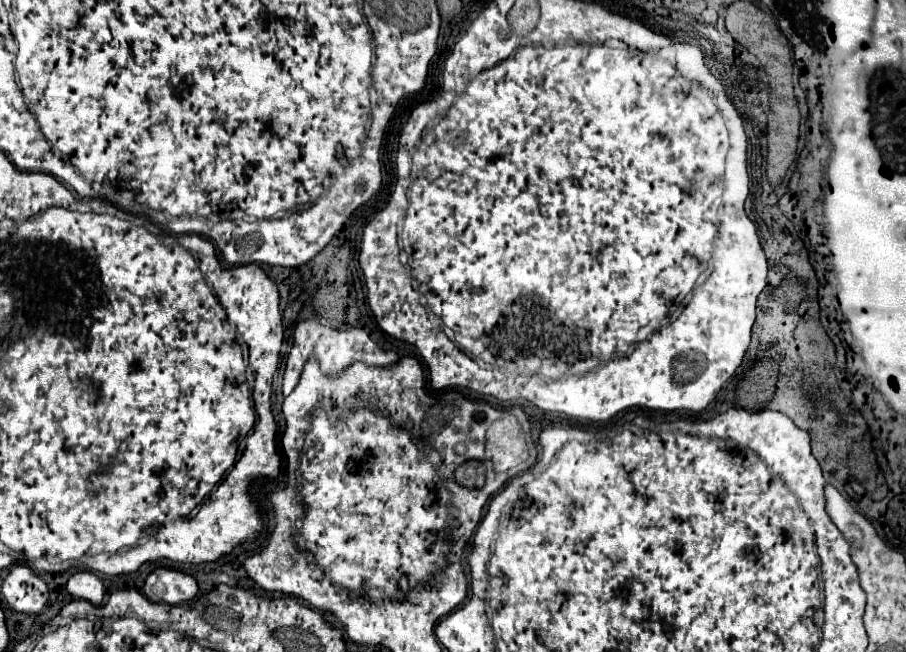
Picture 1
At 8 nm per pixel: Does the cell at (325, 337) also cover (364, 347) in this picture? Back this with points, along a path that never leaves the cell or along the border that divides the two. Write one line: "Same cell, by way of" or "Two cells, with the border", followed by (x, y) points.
Same cell, by way of (347, 334)

